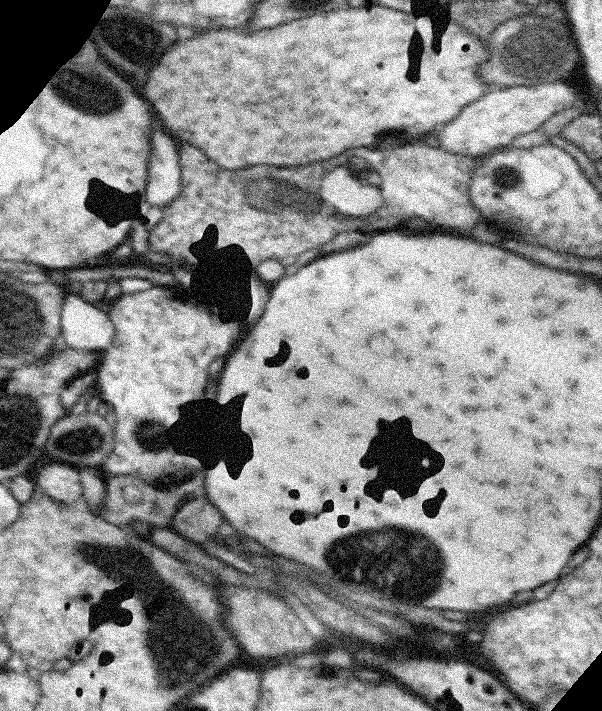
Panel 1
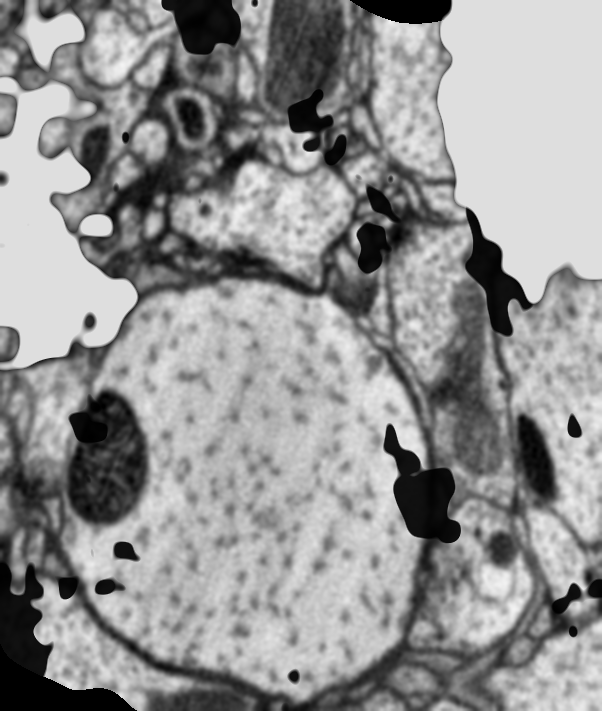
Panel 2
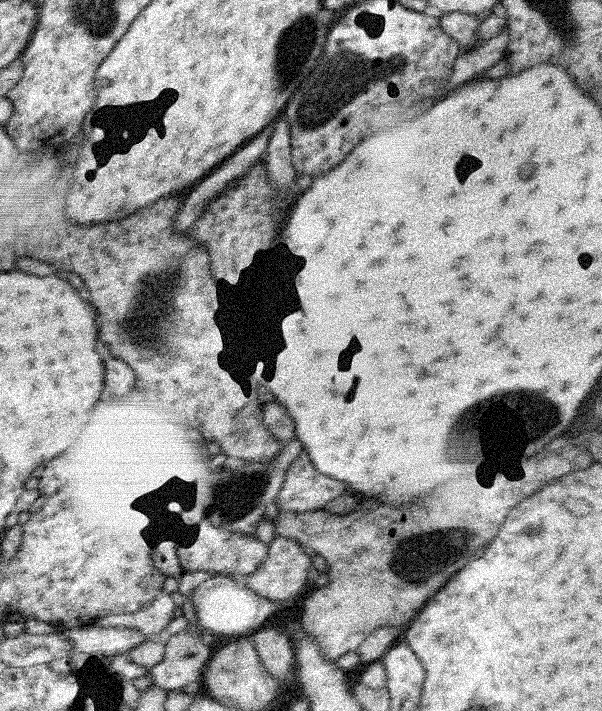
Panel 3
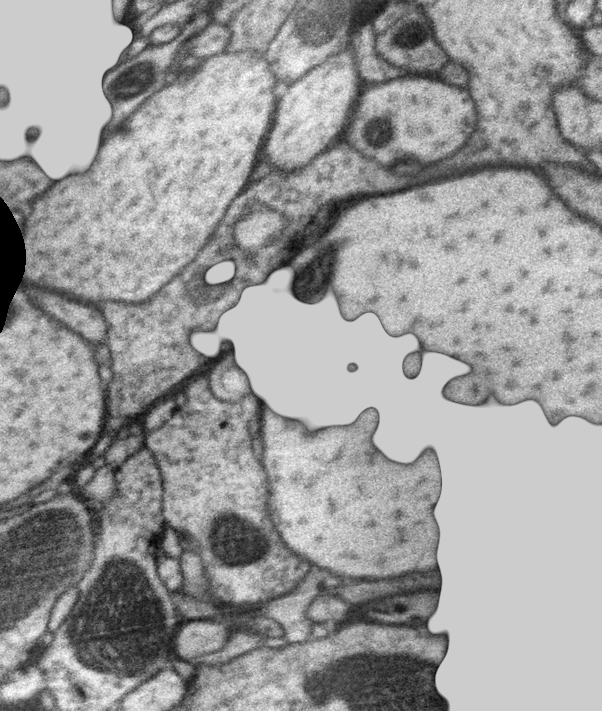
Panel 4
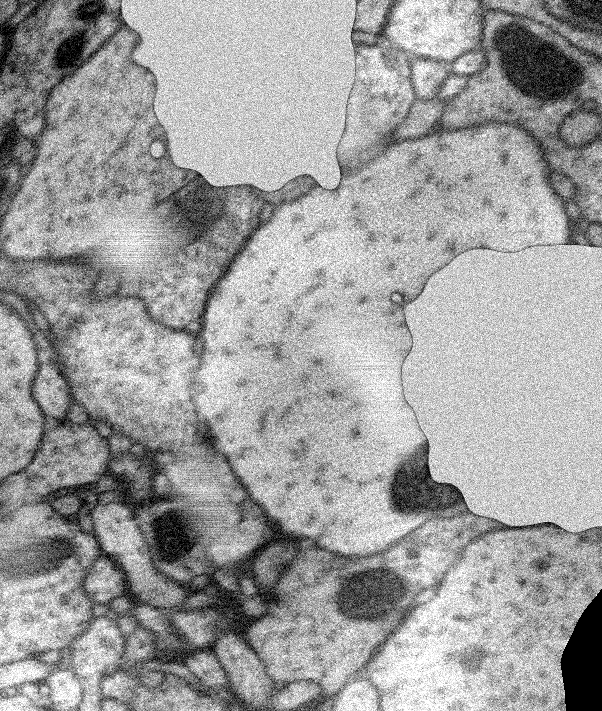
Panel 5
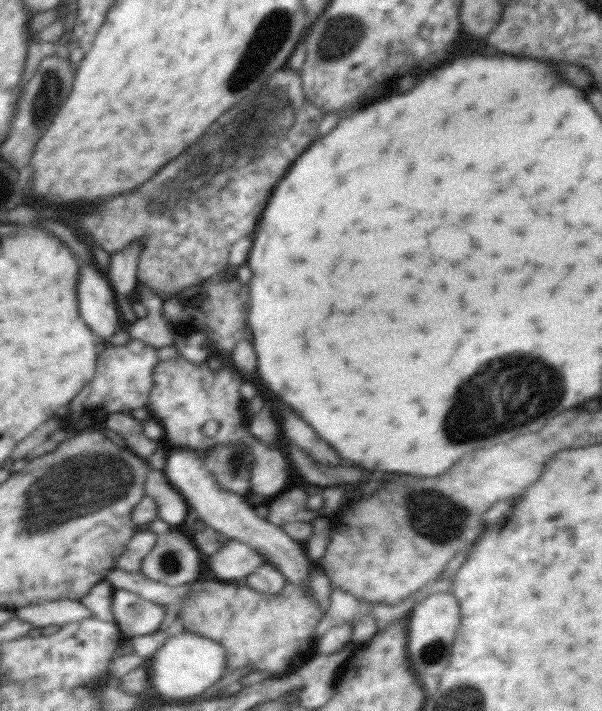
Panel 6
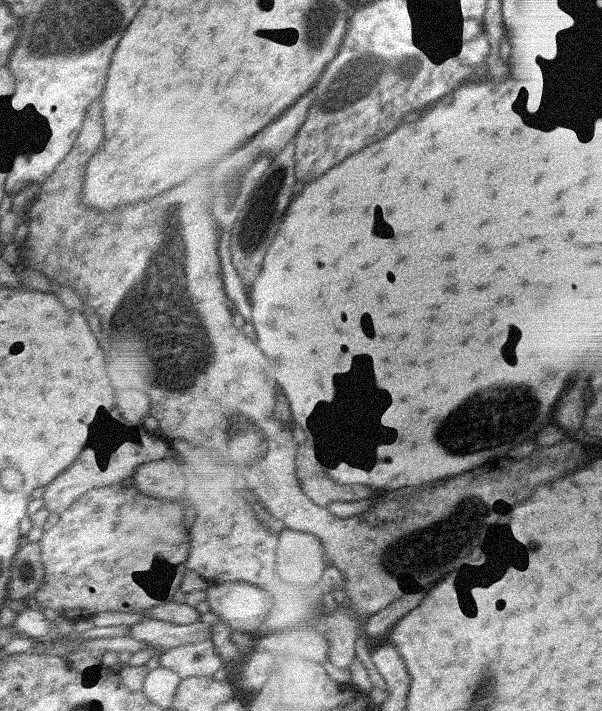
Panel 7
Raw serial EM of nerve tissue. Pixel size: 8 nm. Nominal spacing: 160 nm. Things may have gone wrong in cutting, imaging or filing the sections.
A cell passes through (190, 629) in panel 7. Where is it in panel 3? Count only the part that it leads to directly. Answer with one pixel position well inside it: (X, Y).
(113, 641)

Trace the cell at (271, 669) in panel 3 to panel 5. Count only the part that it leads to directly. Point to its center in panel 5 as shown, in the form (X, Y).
(207, 671)

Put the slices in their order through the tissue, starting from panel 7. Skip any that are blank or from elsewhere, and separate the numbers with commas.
7, 3, 5, 6, 2, 1, 4

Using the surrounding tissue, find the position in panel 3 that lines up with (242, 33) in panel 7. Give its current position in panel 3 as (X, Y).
(228, 40)

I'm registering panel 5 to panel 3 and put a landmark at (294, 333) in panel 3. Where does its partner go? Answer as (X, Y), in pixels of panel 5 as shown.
(242, 367)

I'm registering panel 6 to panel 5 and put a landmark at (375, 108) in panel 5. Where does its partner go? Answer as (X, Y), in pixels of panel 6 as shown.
(420, 27)

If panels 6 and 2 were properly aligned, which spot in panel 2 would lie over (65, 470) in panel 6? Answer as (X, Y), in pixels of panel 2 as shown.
(317, 70)

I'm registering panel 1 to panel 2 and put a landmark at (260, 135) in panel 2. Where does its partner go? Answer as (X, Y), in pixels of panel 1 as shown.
(78, 380)

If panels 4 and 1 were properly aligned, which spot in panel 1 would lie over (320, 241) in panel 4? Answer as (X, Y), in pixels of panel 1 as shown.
(395, 236)

